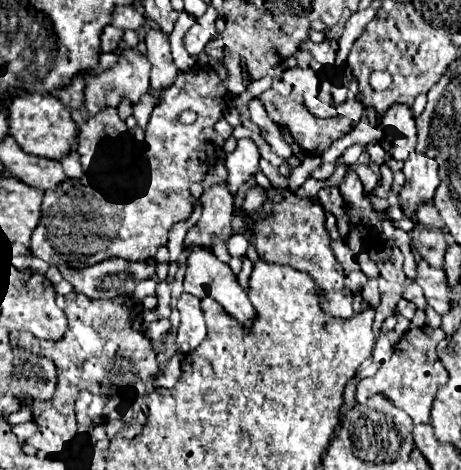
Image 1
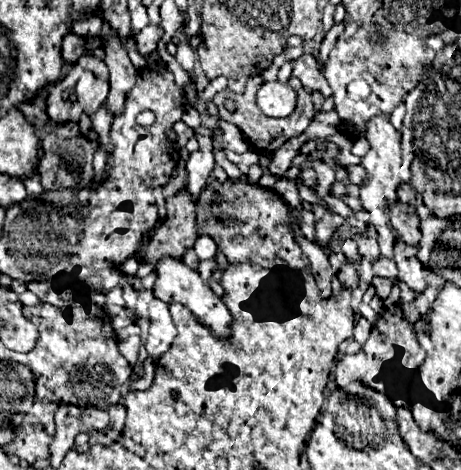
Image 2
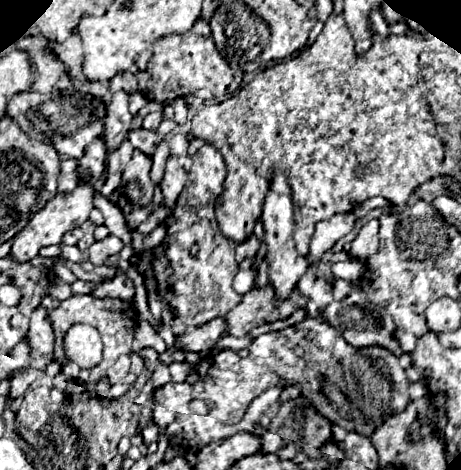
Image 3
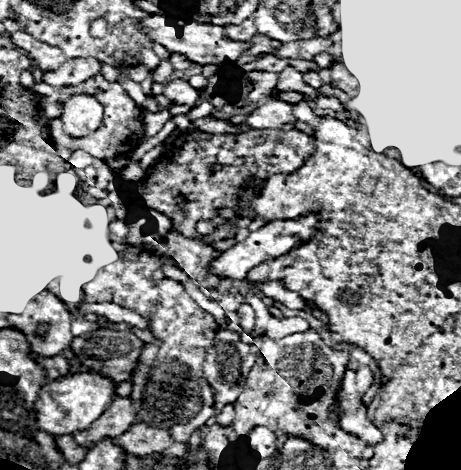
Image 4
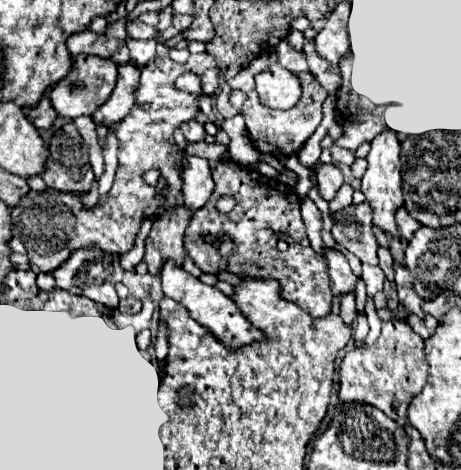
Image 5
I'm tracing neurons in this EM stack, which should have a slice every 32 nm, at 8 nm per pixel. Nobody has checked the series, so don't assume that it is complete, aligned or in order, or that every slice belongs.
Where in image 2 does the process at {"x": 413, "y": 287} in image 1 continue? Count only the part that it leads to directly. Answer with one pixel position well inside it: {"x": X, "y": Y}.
{"x": 387, "y": 267}

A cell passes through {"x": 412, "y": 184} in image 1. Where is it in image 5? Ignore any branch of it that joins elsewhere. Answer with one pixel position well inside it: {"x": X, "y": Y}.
{"x": 381, "y": 185}

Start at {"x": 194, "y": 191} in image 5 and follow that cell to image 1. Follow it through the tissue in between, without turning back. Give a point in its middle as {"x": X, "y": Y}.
{"x": 243, "y": 164}

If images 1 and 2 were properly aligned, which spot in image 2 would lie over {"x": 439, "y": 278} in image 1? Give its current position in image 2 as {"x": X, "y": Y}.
{"x": 414, "y": 253}

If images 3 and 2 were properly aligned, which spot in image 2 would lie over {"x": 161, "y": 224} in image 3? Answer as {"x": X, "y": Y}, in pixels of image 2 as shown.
{"x": 303, "y": 230}

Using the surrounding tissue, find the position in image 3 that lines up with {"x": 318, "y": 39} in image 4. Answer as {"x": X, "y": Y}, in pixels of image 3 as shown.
{"x": 115, "y": 99}

